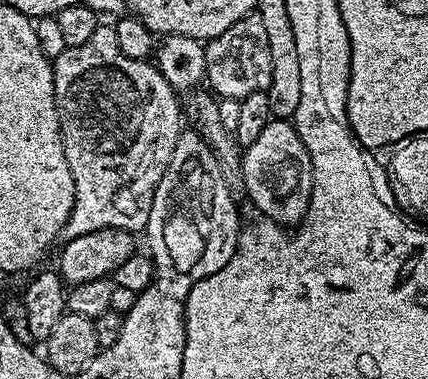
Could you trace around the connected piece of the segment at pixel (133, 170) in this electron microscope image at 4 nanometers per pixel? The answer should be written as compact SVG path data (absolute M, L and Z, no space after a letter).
M101 24L85 44L68 46L57 55L53 69L55 114L59 117L61 144L75 185L73 208L62 237L85 236L85 232L97 232L101 228L142 231L149 220L149 208L153 208L155 189L173 160L173 148L177 148L181 133L177 91L165 80L158 65L125 56L114 29L107 24Z

